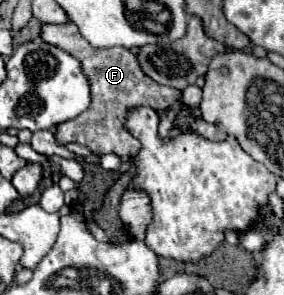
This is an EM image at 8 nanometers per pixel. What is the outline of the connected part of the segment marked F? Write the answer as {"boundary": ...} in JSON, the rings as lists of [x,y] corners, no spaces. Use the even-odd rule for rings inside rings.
{"boundary":[[[72,22],[66,24],[44,24],[40,38],[46,44],[58,46],[64,52],[76,56],[80,60],[80,68],[86,74],[90,82],[90,96],[92,102],[88,110],[84,110],[80,116],[58,124],[56,140],[58,144],[78,142],[94,150],[96,154],[118,154],[118,156],[130,156],[134,158],[140,150],[140,142],[126,132],[124,128],[124,116],[128,108],[132,106],[150,106],[154,110],[164,110],[172,106],[178,100],[180,90],[156,84],[152,78],[148,78],[140,66],[136,56],[128,48],[92,48],[78,32],[78,28]]]}

